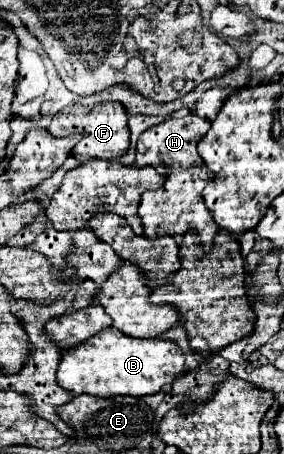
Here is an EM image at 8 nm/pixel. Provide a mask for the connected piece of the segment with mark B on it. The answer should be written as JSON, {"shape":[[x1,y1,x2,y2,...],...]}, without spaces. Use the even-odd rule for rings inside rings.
{"shape":[[105,328,87,342,63,352,57,380,59,386,73,394,91,394,101,398,111,396,147,396,157,394,165,384,171,384,185,366,183,352,175,342,161,338,129,338,115,328]]}

